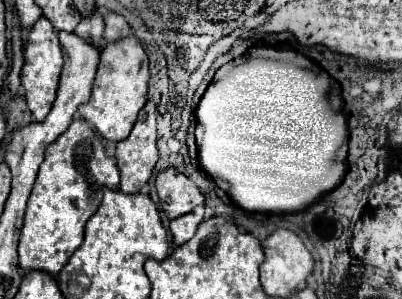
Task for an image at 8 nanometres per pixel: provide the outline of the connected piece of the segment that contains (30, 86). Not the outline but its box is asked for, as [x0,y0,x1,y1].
[22,16,62,122]

